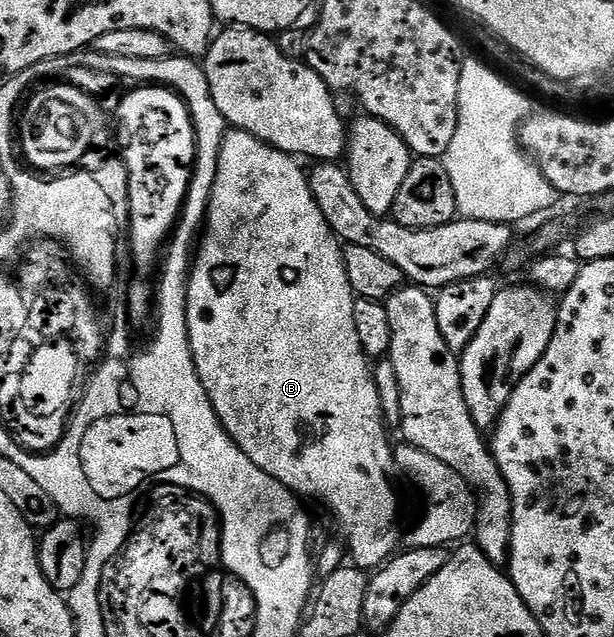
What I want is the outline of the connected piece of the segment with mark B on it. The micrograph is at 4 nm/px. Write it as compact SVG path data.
M229 129L222 140L222 148L218 152L218 168L214 176L214 188L212 195L208 201L208 212L206 215L206 230L208 226L208 235L201 237L198 242L198 249L194 254L194 261L190 266L188 276L188 339L190 340L190 348L194 356L194 364L196 371L200 377L202 388L206 388L206 396L210 400L210 404L214 408L214 412L218 416L218 420L222 424L222 428L234 440L234 444L238 444L238 448L242 448L242 452L246 452L246 456L250 456L250 460L254 460L254 464L258 464L258 468L262 468L262 472L266 472L270 476L274 476L274 480L278 480L282 484L286 484L286 488L290 488L298 496L308 498L321 498L334 513L340 517L340 526L344 529L344 538L348 541L348 550L352 553L351 561L359 566L365 572L375 571L384 565L389 558L397 553L398 547L402 542L402 530L396 527L396 513L400 510L400 502L396 499L396 486L392 483L392 473L397 473L398 467L394 457L393 447L388 447L388 430L386 419L382 412L382 404L378 396L378 388L376 387L376 379L374 377L373 367L370 365L369 359L364 356L364 349L358 340L358 332L354 332L354 304L357 297L350 288L350 280L346 276L346 268L344 267L344 251L339 238L333 234L332 229L326 224L326 216L322 216L322 208L318 208L318 204L314 200L314 196L310 192L310 184L308 183L308 174L296 162L288 150L279 150L270 144L266 144L262 140L258 140L250 132L245 130Z

